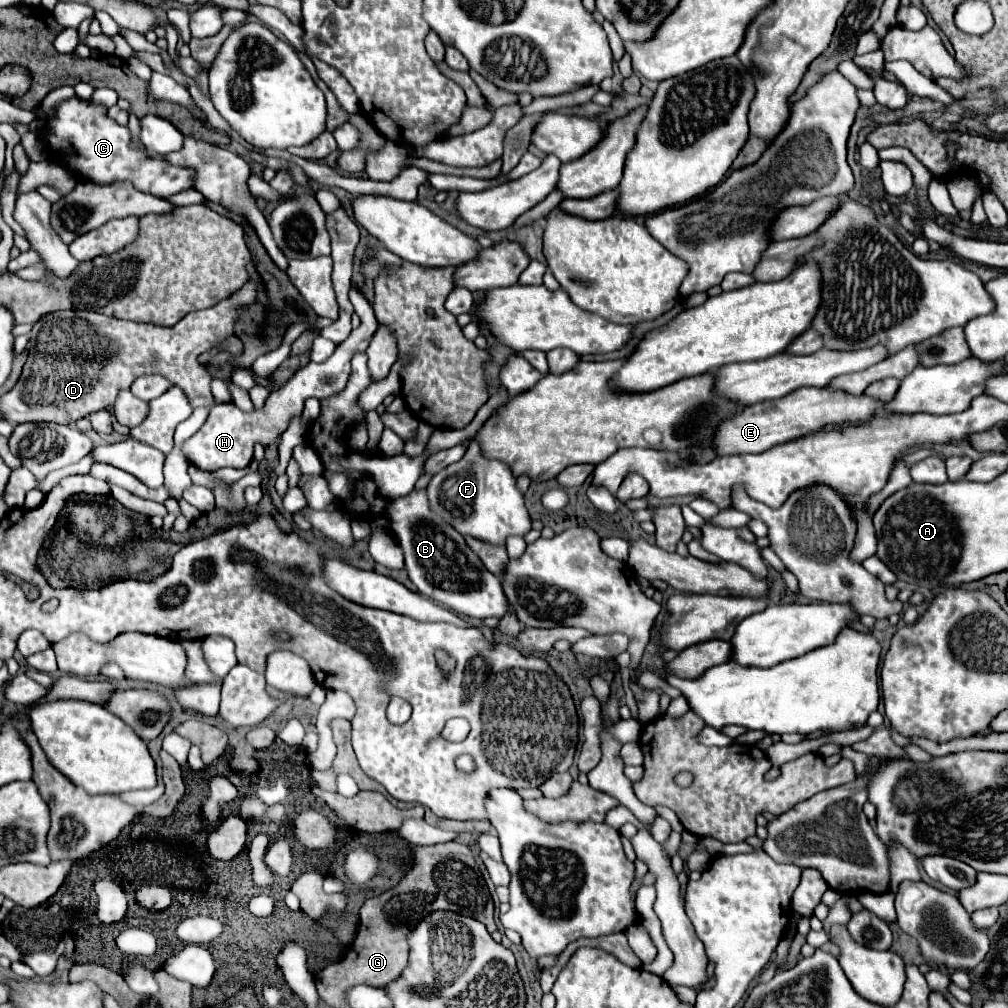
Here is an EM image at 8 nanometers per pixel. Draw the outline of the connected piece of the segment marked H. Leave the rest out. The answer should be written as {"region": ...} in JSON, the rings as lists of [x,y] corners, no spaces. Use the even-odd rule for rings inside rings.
{"region":[[[351,285],[349,301],[353,303],[355,313],[361,317],[361,327],[351,331],[351,335],[345,339],[345,343],[337,345],[335,353],[325,363],[309,363],[309,365],[301,367],[285,385],[281,385],[279,391],[269,393],[269,397],[265,399],[261,409],[255,407],[253,411],[245,413],[239,407],[235,407],[233,403],[215,405],[209,413],[209,419],[203,423],[203,427],[195,435],[191,435],[189,439],[185,439],[181,443],[181,451],[183,451],[185,459],[203,471],[217,471],[221,467],[243,469],[249,465],[249,461],[253,457],[253,445],[257,441],[261,441],[267,447],[273,441],[277,441],[281,437],[281,433],[289,427],[291,419],[301,415],[305,399],[315,397],[315,399],[323,401],[323,399],[339,395],[345,389],[345,383],[349,379],[349,371],[351,371],[349,357],[355,351],[365,351],[369,347],[375,331],[379,329],[379,323],[375,319],[375,309],[357,285]]]}

